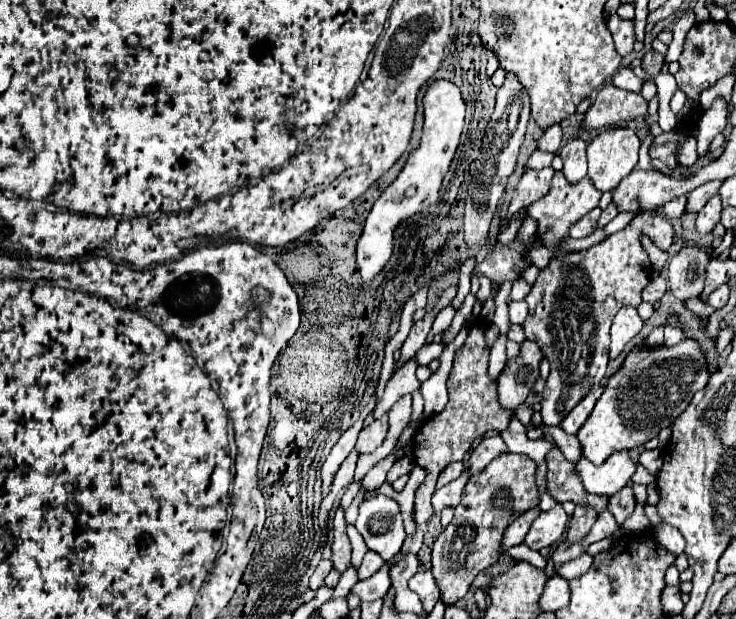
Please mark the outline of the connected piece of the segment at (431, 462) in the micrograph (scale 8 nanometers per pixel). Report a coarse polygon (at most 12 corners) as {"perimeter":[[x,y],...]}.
{"perimeter":[[476,320],[448,378],[450,400],[414,436],[426,480],[416,490],[420,530],[434,514],[438,474],[512,416],[488,376]]}

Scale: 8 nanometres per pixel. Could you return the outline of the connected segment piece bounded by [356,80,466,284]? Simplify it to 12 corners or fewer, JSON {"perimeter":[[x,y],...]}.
{"perimeter":[[434,80],[424,134],[374,202],[358,240],[368,284],[394,252],[394,230],[440,196],[464,130],[456,84]]}

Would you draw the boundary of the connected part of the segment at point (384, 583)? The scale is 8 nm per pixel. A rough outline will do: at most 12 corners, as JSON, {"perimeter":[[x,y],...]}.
{"perimeter":[[388,564],[350,591],[362,602],[384,598],[390,588]]}

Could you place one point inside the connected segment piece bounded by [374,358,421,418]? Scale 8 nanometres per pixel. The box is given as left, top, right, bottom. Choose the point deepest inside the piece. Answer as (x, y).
(404, 381)

